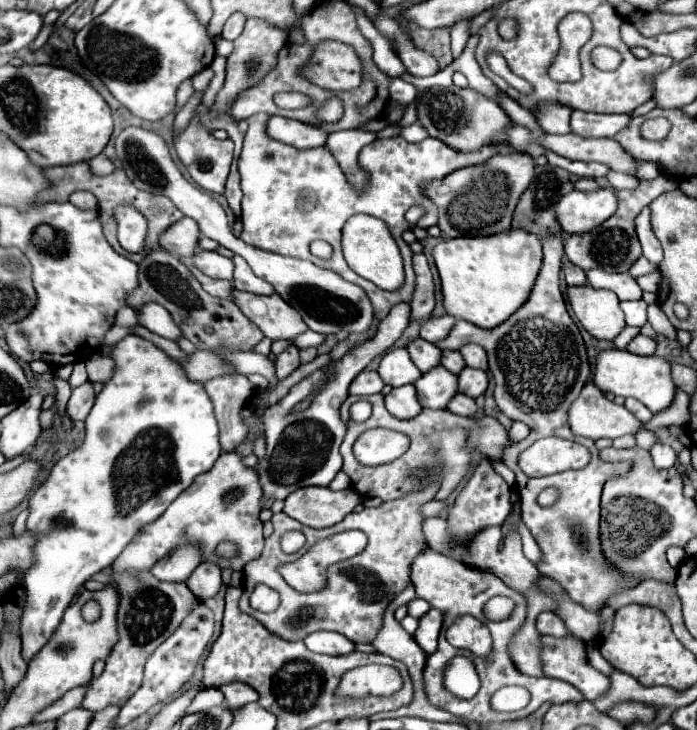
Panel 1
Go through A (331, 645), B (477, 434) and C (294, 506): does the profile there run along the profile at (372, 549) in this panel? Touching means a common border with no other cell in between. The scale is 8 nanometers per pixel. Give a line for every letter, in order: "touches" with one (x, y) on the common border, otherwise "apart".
A: touches (330, 631)
B: touches (409, 493)
C: touches (313, 527)

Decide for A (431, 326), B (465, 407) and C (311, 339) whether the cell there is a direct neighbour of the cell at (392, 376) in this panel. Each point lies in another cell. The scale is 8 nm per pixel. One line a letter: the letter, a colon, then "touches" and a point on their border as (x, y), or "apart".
A: apart
B: apart
C: apart

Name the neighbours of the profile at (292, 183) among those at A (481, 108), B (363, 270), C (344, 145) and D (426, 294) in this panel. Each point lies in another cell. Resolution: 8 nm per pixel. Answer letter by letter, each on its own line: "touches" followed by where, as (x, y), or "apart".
A: touches (462, 150)
B: touches (393, 240)
C: touches (357, 164)
D: touches (414, 278)

